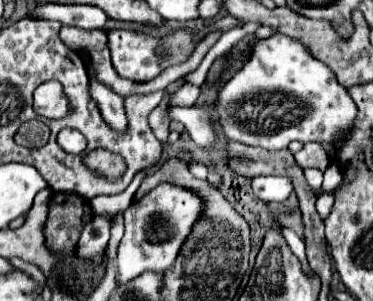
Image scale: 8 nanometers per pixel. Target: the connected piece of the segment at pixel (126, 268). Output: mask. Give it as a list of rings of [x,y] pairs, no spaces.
[[[158,183],[154,191],[148,191],[140,201],[132,201],[124,211],[124,237],[118,247],[120,283],[128,283],[146,269],[170,269],[204,209],[206,201],[198,193],[174,183]]]

